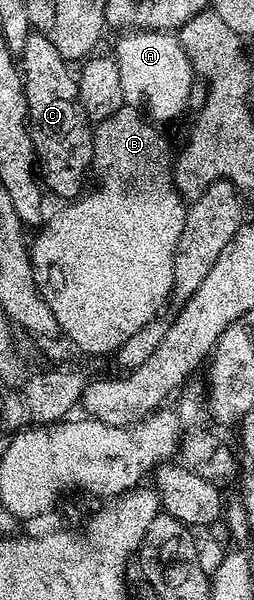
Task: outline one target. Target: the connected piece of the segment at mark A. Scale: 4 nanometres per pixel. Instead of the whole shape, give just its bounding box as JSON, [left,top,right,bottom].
[114,30,194,121]

